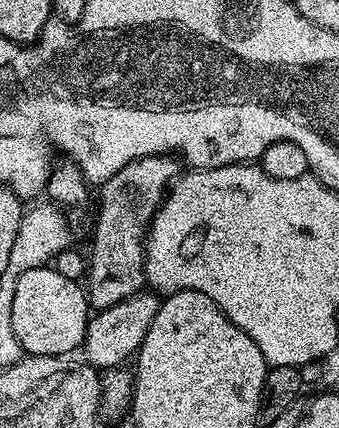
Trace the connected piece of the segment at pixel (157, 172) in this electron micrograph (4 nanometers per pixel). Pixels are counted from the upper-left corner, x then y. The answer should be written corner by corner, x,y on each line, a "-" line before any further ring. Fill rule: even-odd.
176,155
144,156
119,170
100,185
97,225
93,228
93,253
87,256
87,295
90,309
110,308
146,287
145,242
153,215
161,207
171,182
182,175

